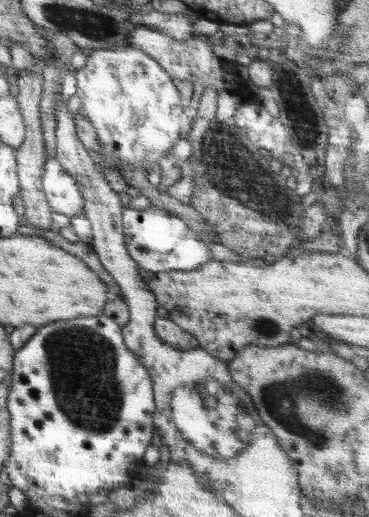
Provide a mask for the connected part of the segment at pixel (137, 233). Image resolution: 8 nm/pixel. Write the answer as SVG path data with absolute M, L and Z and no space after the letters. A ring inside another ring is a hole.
M129 206L123 210L124 237L128 253L139 268L150 274L171 271L191 272L209 264L211 255L206 242L179 217L166 209L150 206L138 210Z

